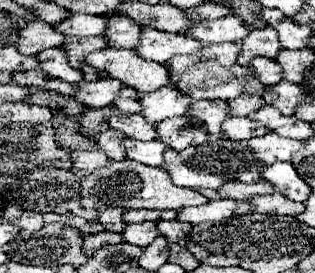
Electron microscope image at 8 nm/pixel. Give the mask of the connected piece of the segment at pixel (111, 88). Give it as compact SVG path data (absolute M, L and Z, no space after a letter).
M100 79L100 81L80 81L76 83L80 91L74 95L80 103L90 107L106 107L110 105L120 89L124 87L118 79Z

